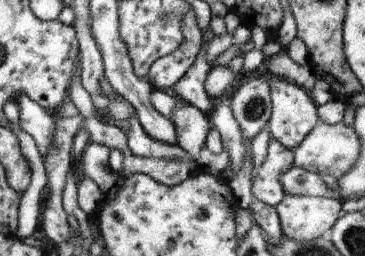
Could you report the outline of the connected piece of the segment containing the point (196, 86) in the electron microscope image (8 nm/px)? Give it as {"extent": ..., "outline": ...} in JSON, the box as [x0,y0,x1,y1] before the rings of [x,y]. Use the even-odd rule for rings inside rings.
{"extent":[172,36,216,114],"outline":[[[202,36],[202,48],[196,56],[196,60],[192,62],[190,70],[182,76],[182,80],[178,84],[172,86],[172,90],[182,96],[184,102],[188,102],[190,106],[198,108],[200,112],[206,112],[206,114],[212,114],[216,102],[210,100],[206,88],[204,88],[204,82],[208,78],[208,72],[212,70],[206,62],[206,50],[208,50],[208,44],[210,42],[204,42],[204,36]]]}

